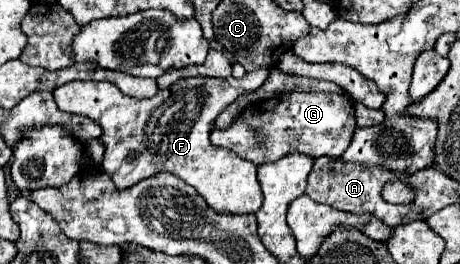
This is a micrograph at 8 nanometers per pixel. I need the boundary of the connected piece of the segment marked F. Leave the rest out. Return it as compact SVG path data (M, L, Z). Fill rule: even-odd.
M273 66L257 68L243 78L229 76L223 80L183 78L147 100L129 98L111 82L67 82L55 88L53 96L63 112L89 116L103 128L99 136L105 146L101 166L119 190L127 190L159 172L169 172L193 186L217 214L255 214L263 204L257 166L227 148L213 146L209 132L217 114L237 96L257 90L271 70Z

